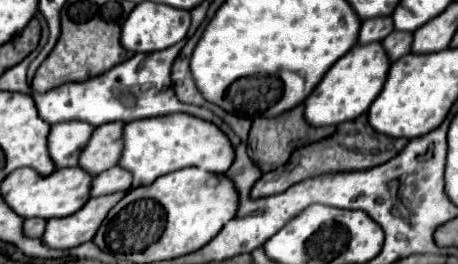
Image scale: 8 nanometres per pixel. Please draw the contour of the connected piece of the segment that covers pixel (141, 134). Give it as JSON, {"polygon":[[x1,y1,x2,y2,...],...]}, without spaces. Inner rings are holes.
{"polygon":[[171,114,147,120,135,120,123,128,123,152,119,166,133,174,133,188,155,182,159,176,197,166,205,172,225,174,233,162,233,146,229,138,211,122,193,118,189,114]]}

